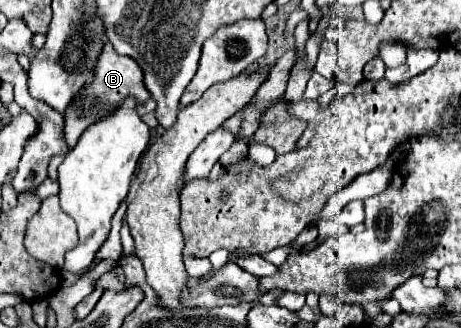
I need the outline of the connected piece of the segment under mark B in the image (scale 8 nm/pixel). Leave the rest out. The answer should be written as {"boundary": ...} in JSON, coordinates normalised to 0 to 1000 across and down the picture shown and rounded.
{"boundary":[[[223,128],[223,152],[210,177],[210,195],[202,207],[202,250],[193,262],[184,262],[150,317],[150,329],[137,341],[141,360],[141,384],[137,384],[137,409],[141,409],[141,433],[150,445],[150,457],[167,439],[171,415],[210,366],[236,354],[241,341],[249,341],[258,329],[258,317],[271,299],[289,299],[297,311],[297,348],[310,354],[319,341],[332,341],[336,317],[332,299],[323,293],[323,280],[315,280],[310,262],[310,232],[306,232],[306,207],[289,177],[275,171],[254,171],[245,159],[245,140],[236,128]]]}

